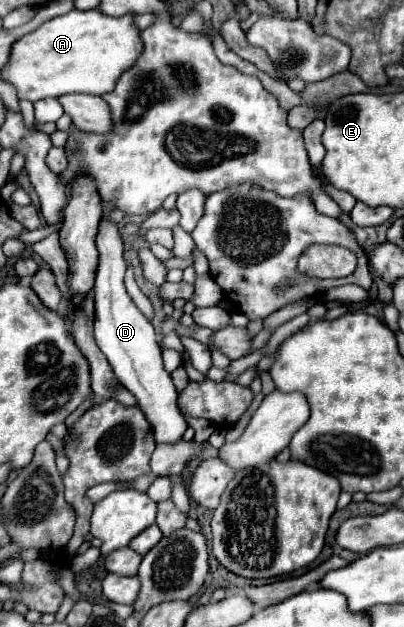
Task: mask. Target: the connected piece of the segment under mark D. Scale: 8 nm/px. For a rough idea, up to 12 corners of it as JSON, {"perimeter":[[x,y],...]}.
{"perimeter":[[104,205],[94,335],[156,443],[188,423],[152,323],[124,287],[124,243]]}

